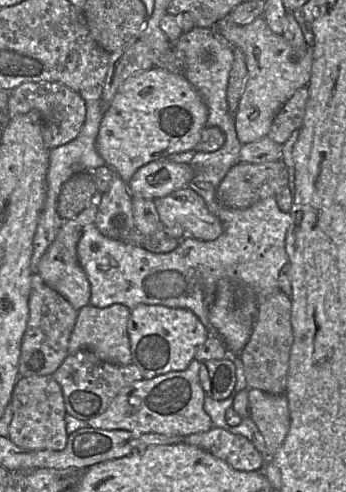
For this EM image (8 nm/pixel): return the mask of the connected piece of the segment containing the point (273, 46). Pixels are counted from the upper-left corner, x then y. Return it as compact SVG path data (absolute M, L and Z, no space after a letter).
M263 16L244 26L224 18L214 28L232 47L240 48L245 56L245 89L234 115L237 138L244 145L266 137L284 104L296 90L308 85L312 69L312 49L309 47L304 53L295 53L283 35L275 34L269 28Z

